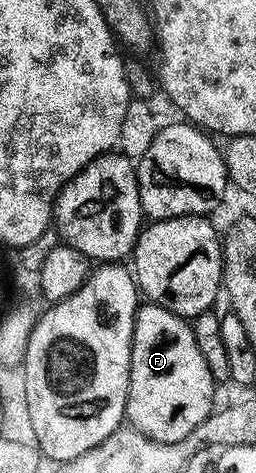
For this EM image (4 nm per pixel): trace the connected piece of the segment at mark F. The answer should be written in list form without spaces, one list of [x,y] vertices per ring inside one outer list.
[[[142,303],[133,319],[129,393],[125,403],[128,427],[155,442],[179,442],[214,413],[213,387],[215,381],[195,342],[192,323],[163,306]]]

